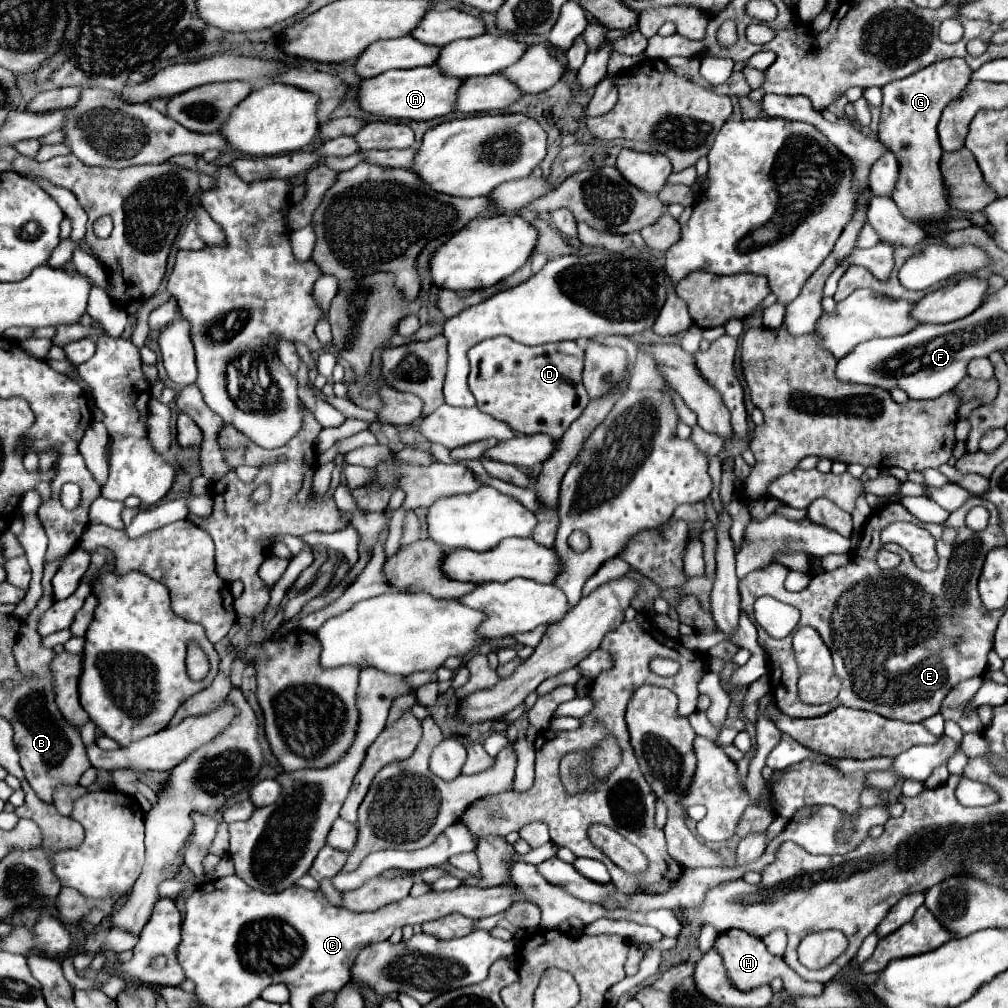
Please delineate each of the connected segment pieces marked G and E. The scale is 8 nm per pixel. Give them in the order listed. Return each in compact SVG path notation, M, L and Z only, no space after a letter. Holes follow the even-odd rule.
M949 58L923 68L923 72L915 72L915 76L907 76L907 80L895 80L883 86L879 140L899 160L899 180L891 198L901 214L913 222L937 222L949 212L947 192L939 172L941 146L937 122L943 108L967 86L971 72L963 58Z
M971 498L967 500L959 510L955 510L947 522L941 524L921 524L917 522L899 502L891 502L883 508L879 508L877 512L873 512L873 516L867 520L867 524L863 526L863 534L861 534L861 550L857 550L851 556L851 562L845 568L837 568L831 572L819 572L811 584L801 590L801 592L789 592L783 586L783 580L787 576L787 568L781 564L769 564L765 568L759 568L755 572L749 572L741 582L739 582L739 594L741 594L741 608L749 614L749 618L753 620L753 602L759 596L773 596L785 604L793 604L799 612L801 612L801 622L799 626L813 626L823 642L827 644L827 648L833 654L833 662L835 662L835 674L841 680L841 692L839 696L829 702L829 704L821 704L821 706L807 706L803 702L799 702L797 696L797 678L799 678L799 666L793 658L793 646L791 646L791 638L783 638L783 640L775 640L769 638L765 630L761 630L761 626L757 624L757 632L759 632L759 646L765 650L765 654L771 660L771 692L775 696L775 704L777 708L791 716L791 718L815 718L815 716L823 716L827 712L831 712L837 706L849 706L849 708L859 708L859 710L873 710L885 718L893 718L893 720L901 720L901 722L921 722L933 714L939 712L941 702L945 698L945 694L959 682L971 676L981 676L987 668L987 656L993 650L993 636L995 636L995 628L999 618L1003 616L1003 610L987 610L985 604L979 598L977 592L977 580L983 568L983 560L985 554L1001 544L1007 544L1003 538L1003 528L999 524L999 512L997 508L983 500L983 498ZM973 506L985 506L991 514L989 518L989 526L981 532L973 532L965 526L965 514L973 508ZM897 520L909 520L915 522L923 528L937 528L931 532L937 532L937 554L939 554L939 566L931 572L921 572L911 560L909 560L909 552L903 550L899 544L879 544L879 532L889 526L891 522ZM945 526L953 526L959 530L959 536L953 544L943 544L941 542L941 530ZM885 548L889 552L895 552L897 556L901 556L901 564L893 570L881 570L877 566L877 550Z

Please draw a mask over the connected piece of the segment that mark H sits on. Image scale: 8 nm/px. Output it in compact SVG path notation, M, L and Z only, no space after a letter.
M727 930L727 932L719 934L717 940L715 940L715 950L723 958L727 978L741 992L751 992L753 988L759 988L763 984L771 984L775 978L783 980L783 990L793 1000L799 998L799 996L819 996L819 992L823 992L823 988L825 988L821 982L807 982L801 976L797 976L795 971L787 966L783 958L769 954L769 950L765 948L761 938L755 938L755 936L751 936L743 930Z

